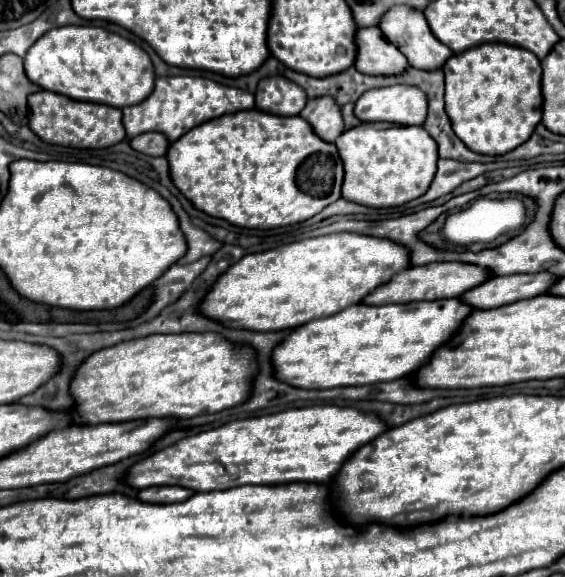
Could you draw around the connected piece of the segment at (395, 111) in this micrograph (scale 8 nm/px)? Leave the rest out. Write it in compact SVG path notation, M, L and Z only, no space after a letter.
M388 86L364 92L354 104L354 116L360 122L392 122L420 126L424 122L426 98L414 86Z

